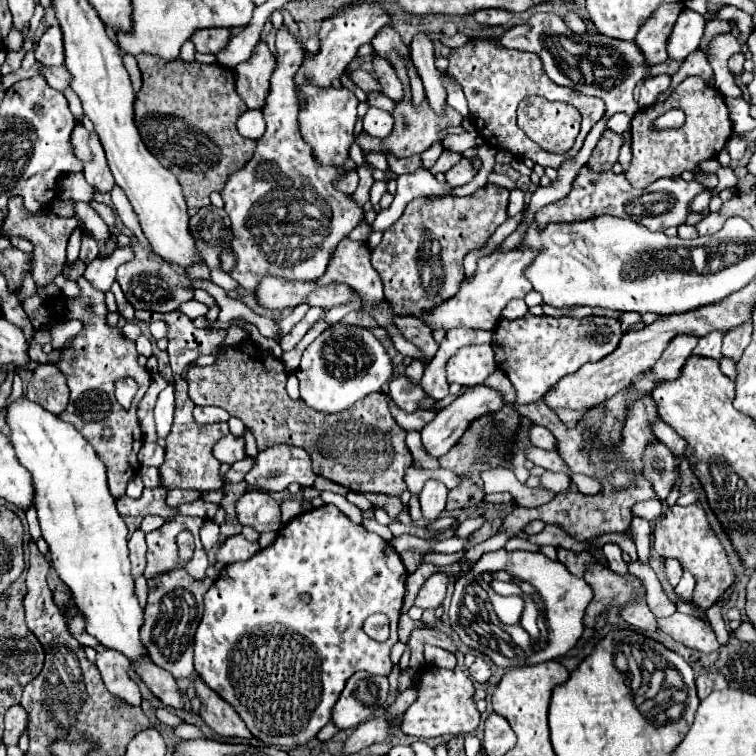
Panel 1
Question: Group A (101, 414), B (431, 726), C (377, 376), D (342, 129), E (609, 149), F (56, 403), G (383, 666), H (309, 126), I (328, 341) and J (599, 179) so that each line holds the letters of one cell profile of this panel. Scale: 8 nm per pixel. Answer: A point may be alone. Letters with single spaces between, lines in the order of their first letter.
A
B
C I
D H
E
F
G
J

